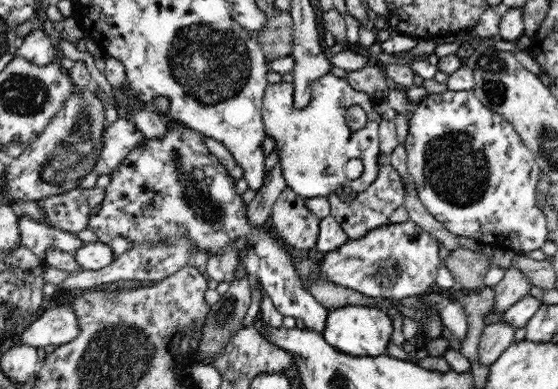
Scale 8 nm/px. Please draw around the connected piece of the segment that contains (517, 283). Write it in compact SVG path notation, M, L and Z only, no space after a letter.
M508 268L503 278L493 287L495 298L491 317L498 317L512 304L521 300L521 298L528 294L531 286L533 284L530 283L530 280L516 270L516 268Z

